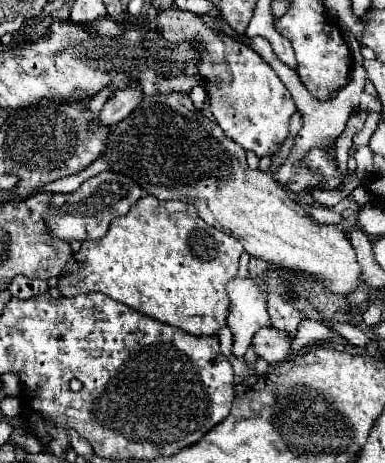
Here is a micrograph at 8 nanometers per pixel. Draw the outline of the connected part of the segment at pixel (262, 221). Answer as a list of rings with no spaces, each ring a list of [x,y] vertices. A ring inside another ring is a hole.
[[[178,93],[154,95],[144,97],[140,107],[110,129],[108,145],[100,159],[108,161],[110,171],[134,179],[146,193],[160,201],[178,199],[192,203],[210,227],[234,235],[246,253],[310,275],[330,291],[346,295],[358,287],[354,247],[334,225],[316,225],[272,179],[272,173],[290,153],[300,127],[302,115],[296,111],[290,119],[290,137],[272,159],[272,169],[268,173],[250,171],[244,161],[244,149],[228,139],[216,121],[196,111],[190,97]]]

